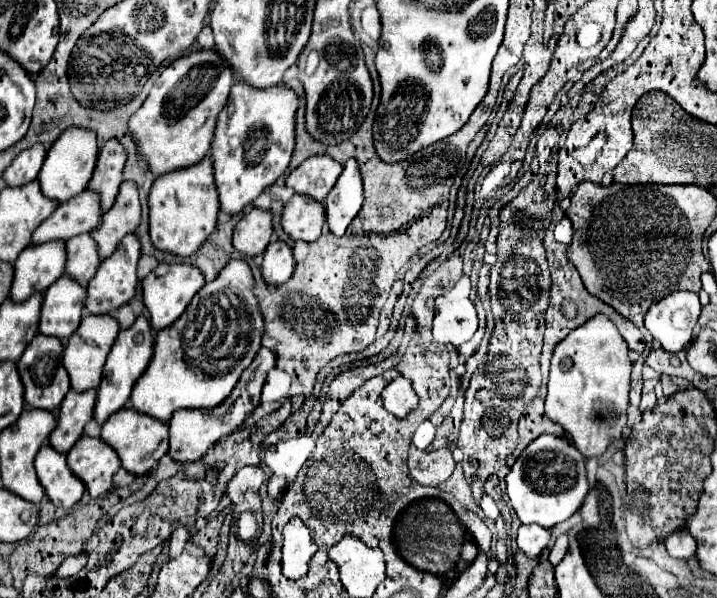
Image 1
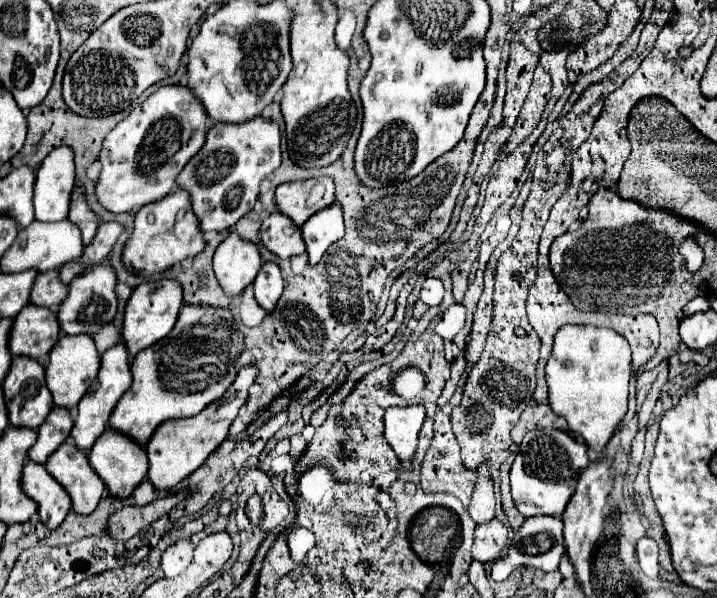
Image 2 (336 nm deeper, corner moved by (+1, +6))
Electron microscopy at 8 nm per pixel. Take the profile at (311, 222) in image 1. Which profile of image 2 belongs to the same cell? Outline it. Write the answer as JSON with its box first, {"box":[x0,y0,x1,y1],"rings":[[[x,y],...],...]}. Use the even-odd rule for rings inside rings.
{"box":[260,212,306,260],"rings":[[[274,212],[262,220],[260,240],[266,250],[270,250],[282,260],[306,252],[300,228],[294,226],[292,220],[280,212]]]}

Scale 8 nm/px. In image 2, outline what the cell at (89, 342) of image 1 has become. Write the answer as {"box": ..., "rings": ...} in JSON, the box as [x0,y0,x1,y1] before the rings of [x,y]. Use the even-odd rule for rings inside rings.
{"box":[46,334,100,408],"rings":[[[80,334],[76,338],[62,336],[52,352],[48,354],[48,364],[46,364],[46,386],[52,394],[52,402],[58,408],[72,408],[80,402],[80,398],[88,392],[88,388],[96,382],[100,368],[100,354],[94,346],[92,336]]]}

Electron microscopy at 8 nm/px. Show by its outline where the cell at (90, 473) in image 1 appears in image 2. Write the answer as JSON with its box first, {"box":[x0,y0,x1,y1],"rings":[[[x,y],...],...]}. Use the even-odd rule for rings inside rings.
{"box":[44,442,104,516],"rings":[[[64,442],[52,458],[44,464],[48,474],[56,478],[72,500],[72,512],[88,516],[96,510],[98,500],[104,492],[104,482],[90,468],[88,458],[74,444]]]}

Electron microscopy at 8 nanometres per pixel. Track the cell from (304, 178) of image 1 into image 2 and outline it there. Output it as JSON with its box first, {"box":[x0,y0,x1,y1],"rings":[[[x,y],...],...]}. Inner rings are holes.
{"box":[276,178,334,226],"rings":[[[332,178],[288,182],[288,184],[280,184],[276,188],[276,208],[278,208],[278,212],[292,218],[292,222],[296,226],[302,226],[312,214],[316,214],[322,208],[328,208],[332,202],[334,202],[334,182],[332,182]],[[316,184],[324,184],[326,192],[316,204],[308,204],[310,190]]]}

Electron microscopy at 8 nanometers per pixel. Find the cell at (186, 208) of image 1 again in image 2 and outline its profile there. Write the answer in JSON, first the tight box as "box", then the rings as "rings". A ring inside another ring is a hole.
{"box":[122,188,204,276],"rings":[[[176,188],[166,198],[144,206],[136,214],[134,230],[122,250],[122,262],[128,270],[132,268],[136,274],[144,272],[146,276],[150,276],[164,272],[174,264],[180,264],[188,256],[200,254],[202,250],[204,250],[204,234],[200,234],[198,218],[192,214],[190,198],[184,190]]]}

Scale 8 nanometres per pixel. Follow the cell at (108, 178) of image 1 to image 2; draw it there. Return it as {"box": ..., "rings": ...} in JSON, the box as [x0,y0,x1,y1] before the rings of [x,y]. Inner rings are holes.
{"box":[68,188,98,246],"rings":[[[74,188],[74,192],[72,192],[68,220],[74,222],[74,224],[80,228],[80,232],[82,232],[82,242],[84,242],[84,246],[88,246],[88,244],[92,242],[96,230],[98,230],[98,218],[96,218],[96,214],[88,208],[82,188]]]}

